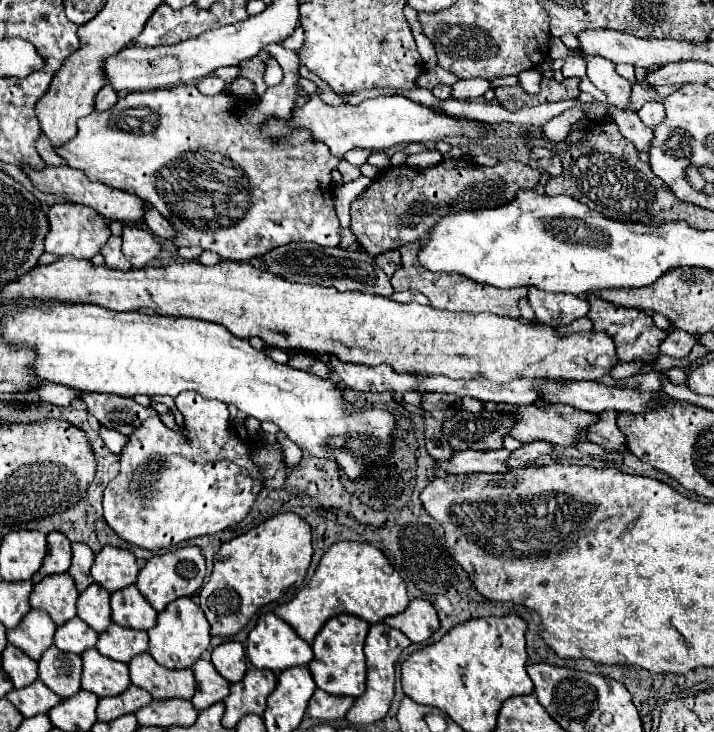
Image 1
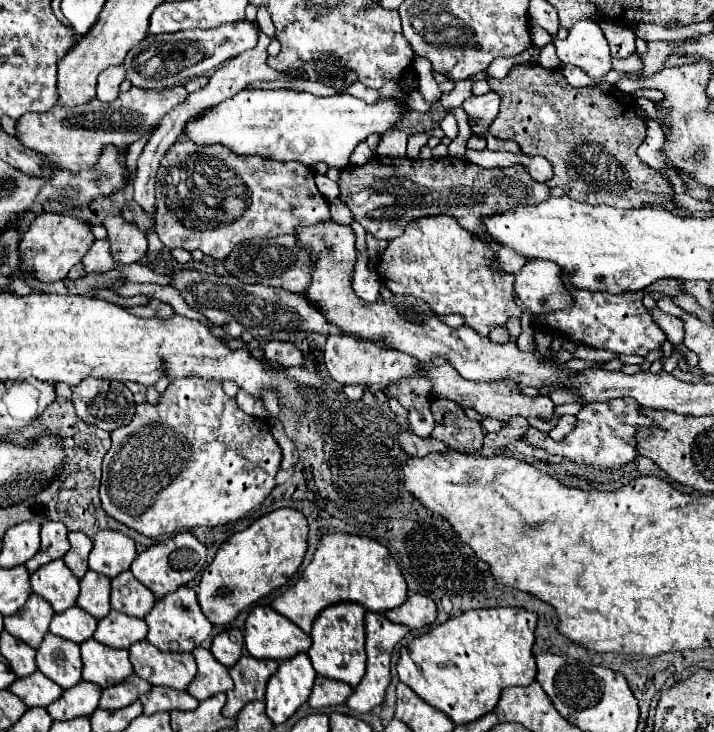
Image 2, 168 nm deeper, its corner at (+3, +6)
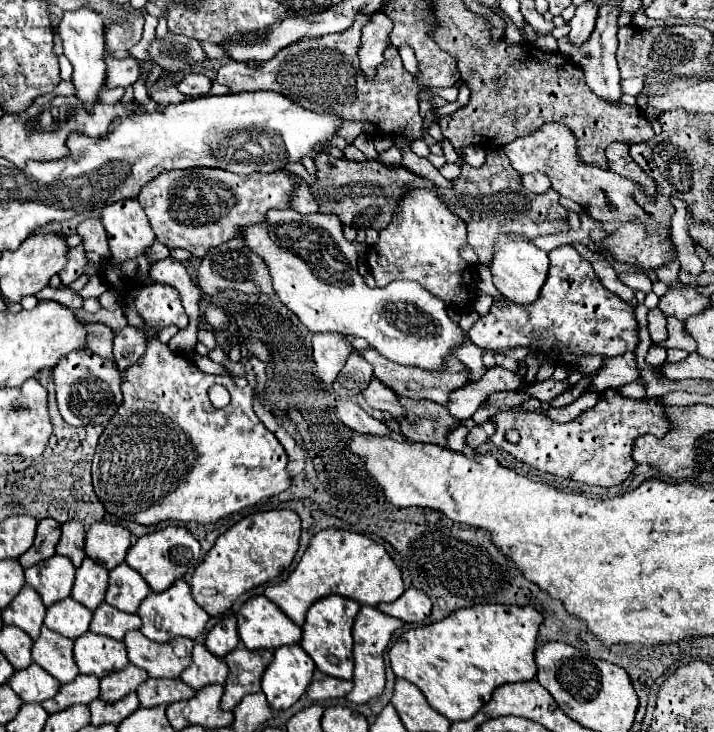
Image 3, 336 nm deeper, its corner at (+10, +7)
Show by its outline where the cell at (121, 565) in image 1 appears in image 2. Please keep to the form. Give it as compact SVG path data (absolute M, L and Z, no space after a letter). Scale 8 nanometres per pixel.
M99 531L93 537L93 549L89 553L89 569L107 577L117 577L127 571L137 557L135 541L119 531Z

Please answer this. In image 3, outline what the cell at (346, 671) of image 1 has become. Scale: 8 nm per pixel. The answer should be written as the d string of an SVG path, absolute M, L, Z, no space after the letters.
M326 596L310 606L306 614L306 622L302 626L302 640L300 646L306 648L308 656L314 660L316 668L320 672L326 672L328 676L352 680L354 662L352 662L352 624L360 610L360 604L356 604L350 598L342 596Z

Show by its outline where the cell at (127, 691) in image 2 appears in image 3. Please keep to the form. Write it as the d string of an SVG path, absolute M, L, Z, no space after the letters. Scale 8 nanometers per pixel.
M128 664L128 668L122 668L100 680L100 700L114 704L124 696L128 696L130 692L136 692L136 688L146 680L148 674L142 668Z

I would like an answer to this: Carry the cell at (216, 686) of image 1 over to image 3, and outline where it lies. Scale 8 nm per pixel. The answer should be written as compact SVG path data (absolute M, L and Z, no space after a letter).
M194 644L192 664L182 672L182 682L194 690L210 684L224 684L228 678L228 668L222 658L212 656L204 644Z

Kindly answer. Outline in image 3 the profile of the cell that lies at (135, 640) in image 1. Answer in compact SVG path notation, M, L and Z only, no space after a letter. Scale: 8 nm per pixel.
M106 602L100 604L100 608L94 612L94 618L90 622L90 632L102 634L114 640L122 640L126 632L140 628L140 616L138 614L126 614Z

